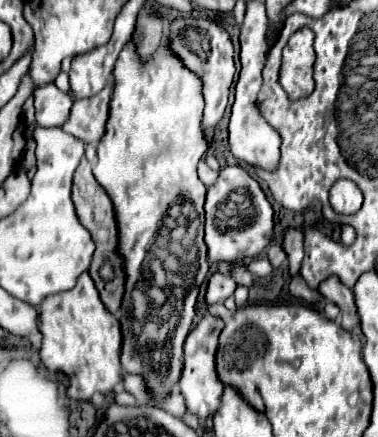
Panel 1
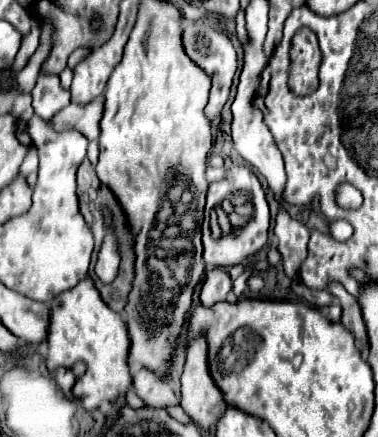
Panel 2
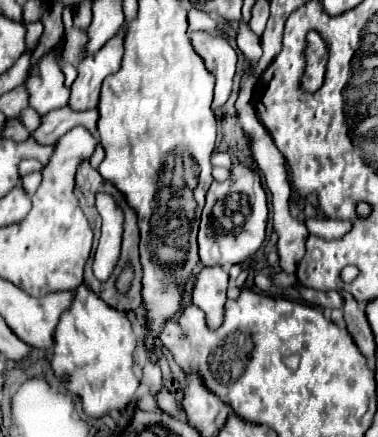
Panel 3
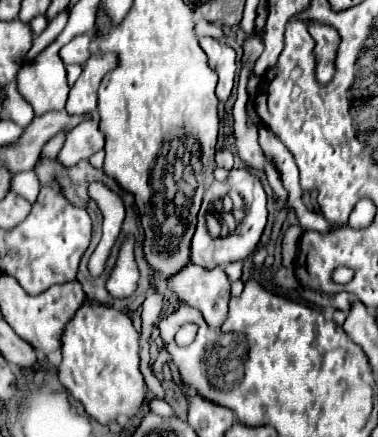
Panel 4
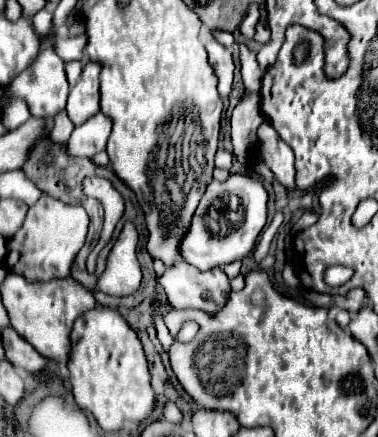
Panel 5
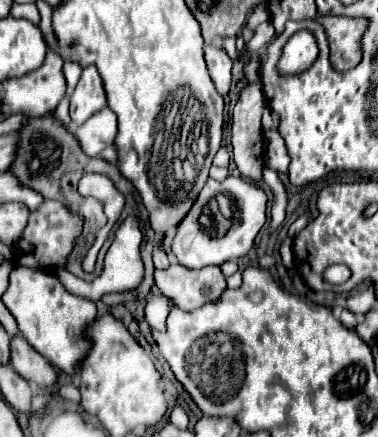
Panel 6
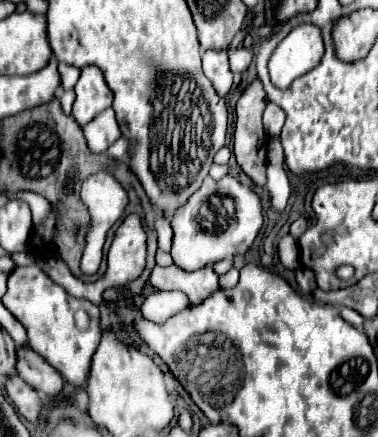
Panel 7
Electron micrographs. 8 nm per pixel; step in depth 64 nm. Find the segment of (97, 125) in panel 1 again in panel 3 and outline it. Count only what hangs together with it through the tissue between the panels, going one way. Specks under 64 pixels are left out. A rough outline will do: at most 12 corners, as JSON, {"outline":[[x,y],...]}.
{"outline":[[60,108],[42,116],[32,138],[52,144],[74,126],[96,132],[96,108]]}

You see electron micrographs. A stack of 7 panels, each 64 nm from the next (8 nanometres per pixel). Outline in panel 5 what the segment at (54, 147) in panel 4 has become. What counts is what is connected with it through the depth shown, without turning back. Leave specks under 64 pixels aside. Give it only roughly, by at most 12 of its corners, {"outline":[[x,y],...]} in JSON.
{"outline":[[66,110],[56,116],[52,140],[68,140],[74,124]]}

